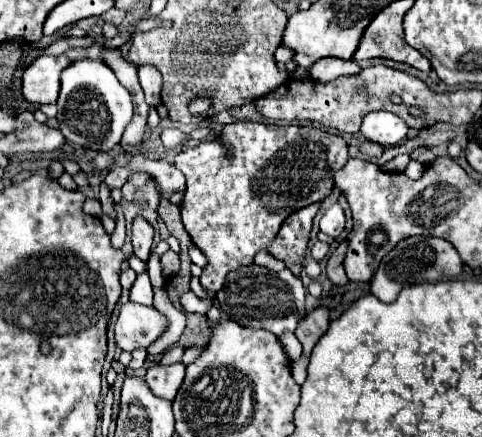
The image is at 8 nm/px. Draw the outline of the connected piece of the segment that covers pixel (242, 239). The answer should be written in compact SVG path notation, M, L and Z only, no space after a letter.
M237 121L223 127L223 139L225 145L233 147L233 159L227 159L225 145L217 139L201 141L199 145L189 147L175 157L175 167L187 177L185 207L181 201L181 219L185 221L185 229L191 241L209 261L203 269L201 285L211 293L217 293L223 287L229 271L251 265L255 253L271 245L281 229L281 223L291 213L329 197L333 191L333 173L341 169L349 157L347 143L341 135L333 135L317 127L285 127Z

